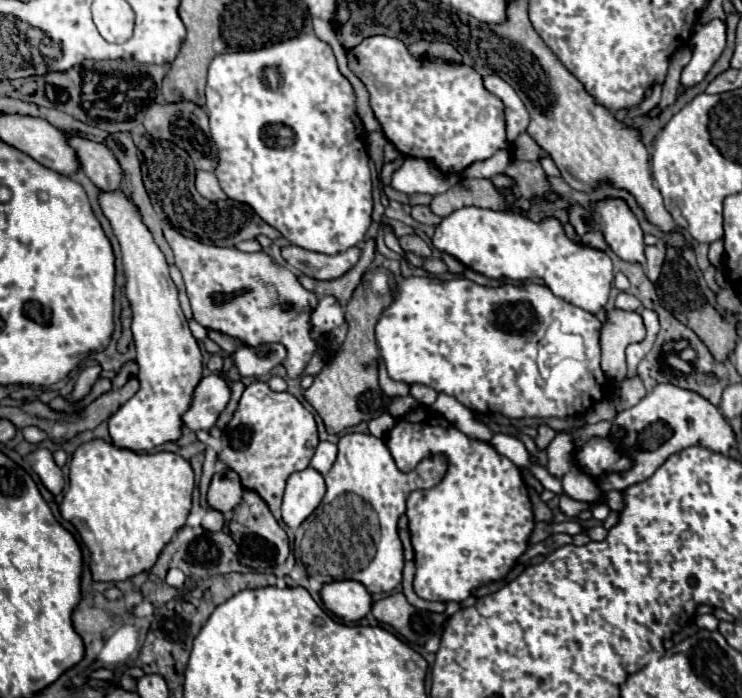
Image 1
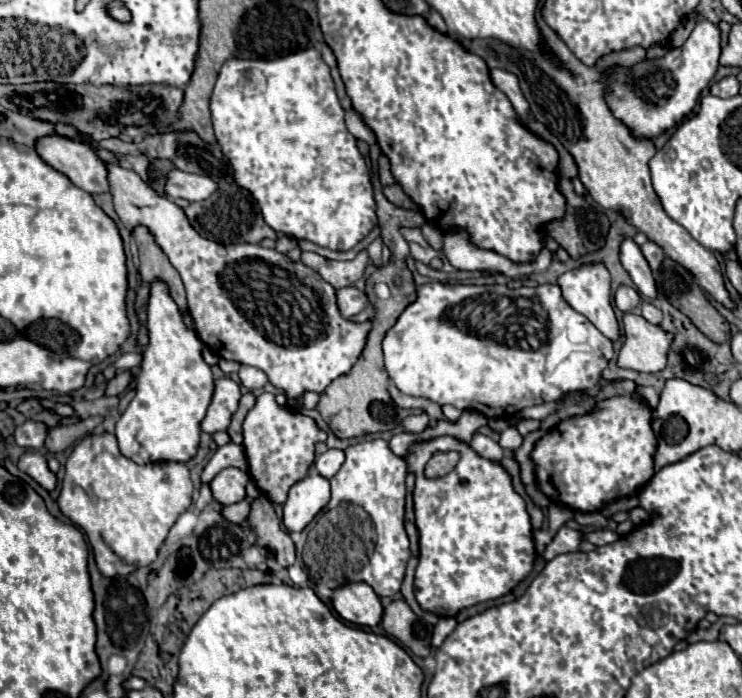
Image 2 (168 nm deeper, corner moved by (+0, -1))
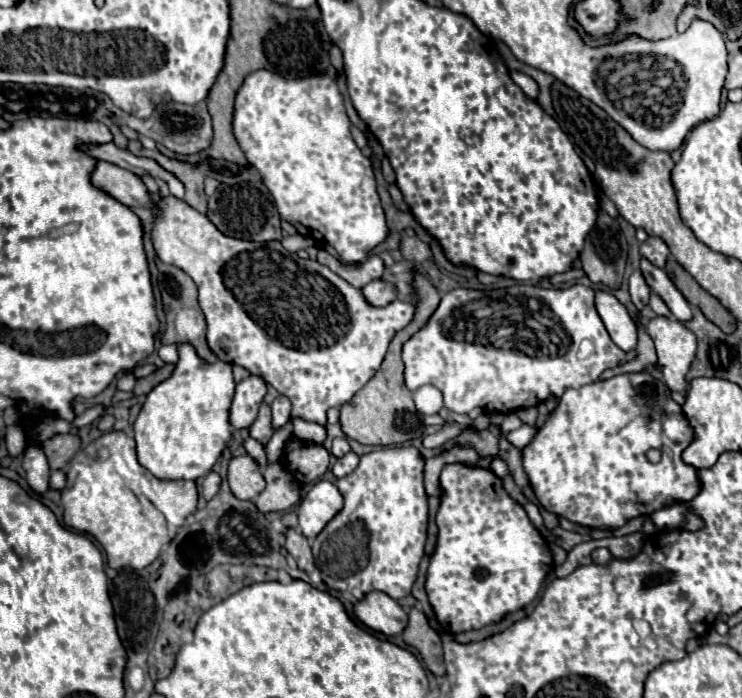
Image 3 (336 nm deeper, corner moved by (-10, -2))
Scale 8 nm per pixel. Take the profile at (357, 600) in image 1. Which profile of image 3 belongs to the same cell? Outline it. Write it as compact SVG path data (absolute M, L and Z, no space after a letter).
M368 592L356 606L354 606L356 618L372 628L374 632L382 632L386 636L396 636L400 634L406 624L408 616L400 608L396 600L392 600L384 592Z

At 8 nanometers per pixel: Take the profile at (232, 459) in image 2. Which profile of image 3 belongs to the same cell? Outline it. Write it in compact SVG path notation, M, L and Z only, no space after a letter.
M210 472L204 480L204 498L210 500L220 490L220 476L216 472Z

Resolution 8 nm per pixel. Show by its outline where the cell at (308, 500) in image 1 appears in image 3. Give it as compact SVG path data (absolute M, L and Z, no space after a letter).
M318 480L298 504L298 526L306 538L314 538L342 510L342 494L330 480Z

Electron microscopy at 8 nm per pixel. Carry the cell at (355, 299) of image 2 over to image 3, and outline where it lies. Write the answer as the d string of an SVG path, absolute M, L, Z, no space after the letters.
M372 280L370 284L366 284L362 288L362 294L364 294L364 298L366 298L368 304L378 306L378 308L382 308L382 306L390 304L392 300L396 300L392 284L388 284L388 282L384 284L382 280Z

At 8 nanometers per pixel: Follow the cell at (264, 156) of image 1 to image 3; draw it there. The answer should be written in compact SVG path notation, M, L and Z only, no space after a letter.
M270 70L248 74L236 92L232 130L248 164L258 170L262 182L274 196L280 218L292 224L298 234L330 244L344 262L354 264L362 262L366 254L388 236L372 164L352 138L342 94L328 72L294 80Z

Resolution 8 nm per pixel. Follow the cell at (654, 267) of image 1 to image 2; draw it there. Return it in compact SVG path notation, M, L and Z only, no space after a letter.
M646 241L640 249L642 249L642 253L644 253L644 257L646 257L648 265L650 265L650 269L658 271L658 267L660 267L660 263L664 259L664 251L656 243L652 243L652 241Z

